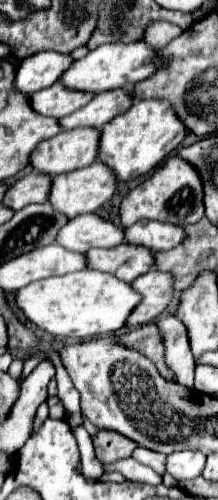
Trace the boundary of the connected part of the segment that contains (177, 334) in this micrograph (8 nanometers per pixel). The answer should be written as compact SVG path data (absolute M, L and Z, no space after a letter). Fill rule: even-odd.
M164 317L158 321L166 345L166 365L178 375L178 383L192 389L194 383L194 357L190 351L188 329L178 317Z

